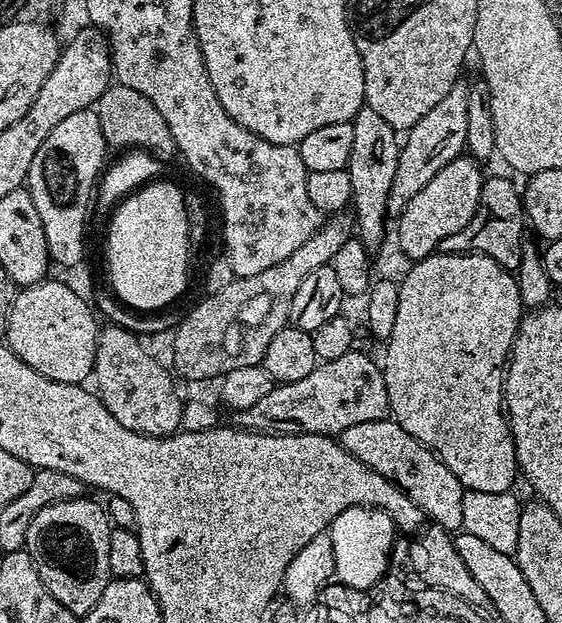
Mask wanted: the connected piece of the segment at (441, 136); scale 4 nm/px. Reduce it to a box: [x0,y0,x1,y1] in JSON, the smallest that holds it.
[387,82,470,217]

